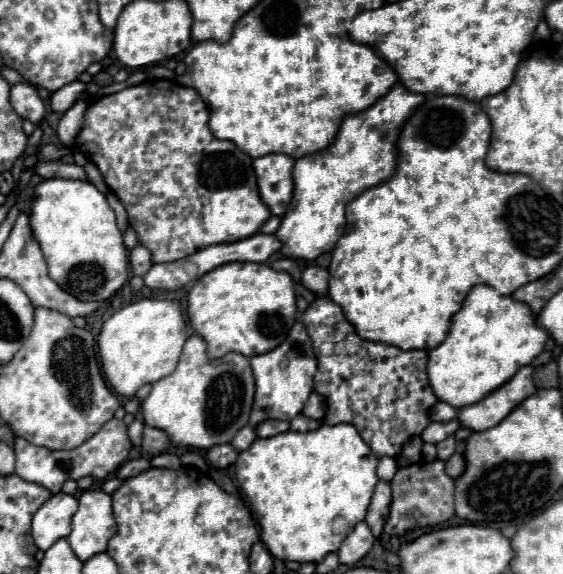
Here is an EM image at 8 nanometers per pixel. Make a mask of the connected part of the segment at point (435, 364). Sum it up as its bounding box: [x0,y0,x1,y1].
[427,285,547,409]

